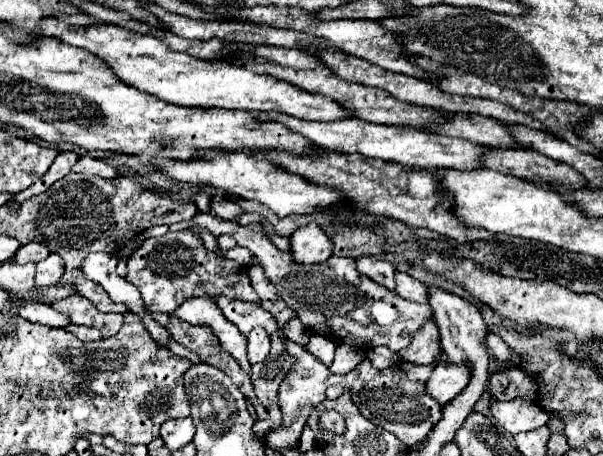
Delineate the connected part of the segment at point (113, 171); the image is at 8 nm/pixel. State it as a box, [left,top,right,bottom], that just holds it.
[73,156,121,178]

